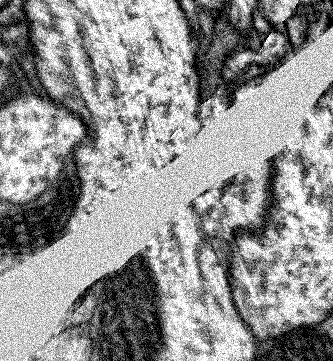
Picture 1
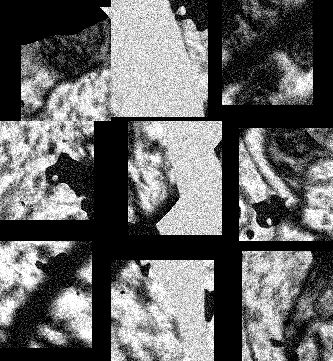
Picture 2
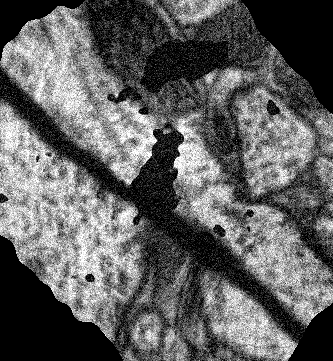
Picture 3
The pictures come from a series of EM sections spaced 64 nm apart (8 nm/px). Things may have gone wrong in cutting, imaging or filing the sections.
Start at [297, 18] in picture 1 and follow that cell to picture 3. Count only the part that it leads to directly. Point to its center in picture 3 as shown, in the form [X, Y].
[129, 360]

